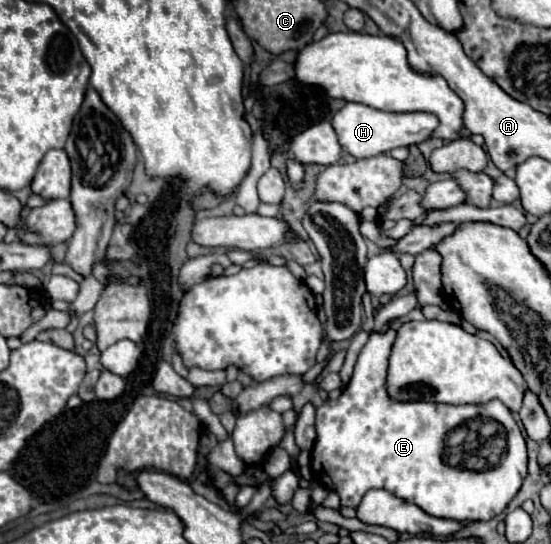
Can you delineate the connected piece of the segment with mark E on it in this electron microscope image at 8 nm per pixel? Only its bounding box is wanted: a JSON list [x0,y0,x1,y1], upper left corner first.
[312,329,528,521]

